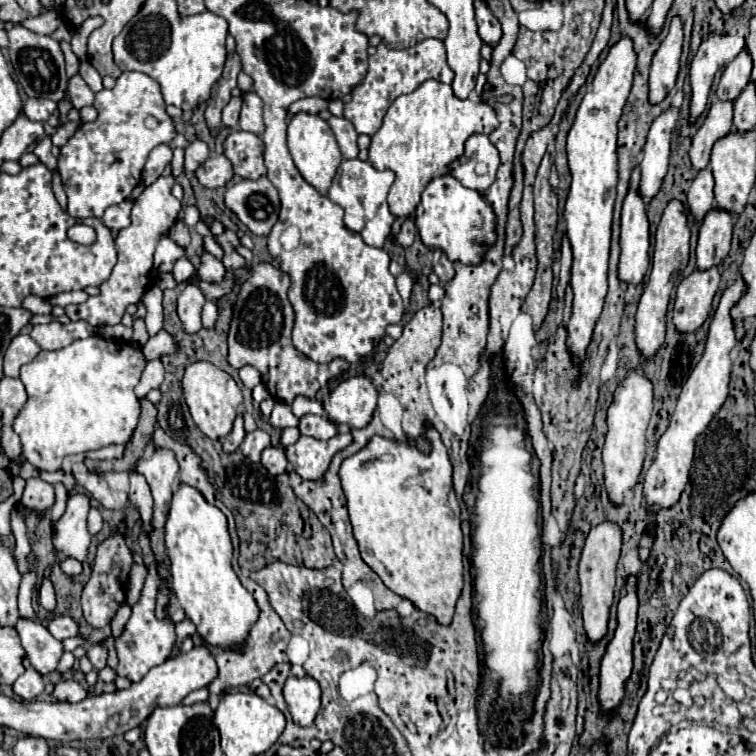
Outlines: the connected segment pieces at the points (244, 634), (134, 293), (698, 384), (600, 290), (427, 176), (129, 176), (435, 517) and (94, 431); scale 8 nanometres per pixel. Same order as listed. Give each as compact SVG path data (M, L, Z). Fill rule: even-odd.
M180 484L174 492L168 520L166 520L166 550L170 558L170 590L178 598L182 610L186 612L186 618L190 618L202 636L202 640L208 646L220 646L224 650L244 650L244 642L248 640L248 630L256 624L256 618L260 614L256 600L252 594L240 584L236 572L232 570L232 542L228 536L228 522L226 516L212 504L204 500L204 496L190 486Z
M160 176L154 184L146 186L146 190L136 198L132 208L132 224L118 232L116 250L118 262L112 270L112 276L100 286L98 296L90 296L84 304L66 306L66 316L70 320L86 320L92 326L118 324L128 304L138 304L146 290L152 286L152 254L162 234L170 230L180 212L180 200L176 200L170 190L174 186L174 176Z
M738 276L738 280L724 290L720 304L712 316L702 360L696 364L696 368L688 376L688 380L682 388L682 394L678 398L678 404L676 404L676 412L670 418L670 426L662 434L662 438L658 440L656 458L644 476L644 498L646 498L648 508L668 508L668 506L674 506L678 502L678 498L688 482L690 466L694 460L696 438L698 438L698 434L702 434L706 430L712 416L720 410L720 406L724 404L724 400L728 396L732 350L738 344L736 326L734 326L734 318L732 318L730 310L744 296L744 290L748 290L748 284L744 282L742 276Z
M620 38L608 52L606 60L600 64L592 90L584 96L576 120L568 132L568 162L572 174L572 186L566 200L564 220L566 236L572 244L574 264L572 264L572 292L574 306L572 318L568 324L568 350L576 356L574 362L584 360L584 350L592 338L592 330L602 312L604 296L608 290L606 270L608 270L608 252L610 252L610 226L612 226L612 208L616 198L618 182L618 158L616 158L616 122L620 120L620 110L628 98L632 86L632 74L636 68L636 52L632 50L630 38Z
M426 80L412 94L398 96L386 116L382 128L372 136L368 148L368 162L374 168L386 168L396 174L388 192L390 212L394 216L410 218L420 204L420 194L434 176L450 172L450 164L464 154L464 142L472 134L492 134L500 126L496 110L482 100L460 100L454 96L450 84Z
M122 72L112 90L102 90L95 94L94 108L98 110L98 118L94 122L80 124L58 156L58 172L68 196L68 214L74 218L100 218L108 206L126 200L142 178L150 150L158 144L170 144L170 140L176 136L174 122L164 110L166 104L160 94L160 84L154 78L148 78L148 74Z
M428 426L426 436L432 442L432 450L428 454L416 450L412 442L396 442L374 436L366 448L342 462L338 476L348 500L350 522L354 526L354 538L360 546L362 560L394 594L408 598L418 610L434 616L438 624L448 626L454 616L454 606L462 594L460 505L452 488L452 464L440 434ZM384 456L392 456L392 460L384 462Z
M100 336L76 340L70 346L52 352L42 350L30 364L24 364L20 370L20 380L28 392L28 402L24 410L20 410L20 414L14 418L14 432L22 440L24 458L38 470L56 472L68 454L100 450L110 444L126 444L140 416L140 402L134 394L134 386L138 384L144 366L146 358L142 350L128 342L106 340Z

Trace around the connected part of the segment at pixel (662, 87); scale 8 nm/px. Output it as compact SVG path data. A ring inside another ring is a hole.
M672 16L666 38L656 50L650 66L650 102L658 104L664 100L670 88L674 88L678 76L678 62L682 52L682 18Z

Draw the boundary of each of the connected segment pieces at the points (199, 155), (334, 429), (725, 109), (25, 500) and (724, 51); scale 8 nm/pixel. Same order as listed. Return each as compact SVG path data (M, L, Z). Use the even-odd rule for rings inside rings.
M194 140L188 144L186 148L186 174L192 176L196 172L196 168L208 158L208 146L202 140Z
M314 414L302 416L298 428L302 434L318 438L318 440L330 440L338 434L338 426L332 420L324 418L324 416L314 416Z
M712 102L704 124L692 138L690 160L694 168L706 168L714 142L732 130L732 102Z
M28 478L20 502L30 510L46 510L54 504L54 486L40 478Z
M718 32L706 34L690 64L690 86L692 86L690 122L694 122L706 108L714 74L722 66L732 62L742 52L742 48L744 42L738 42L734 36Z

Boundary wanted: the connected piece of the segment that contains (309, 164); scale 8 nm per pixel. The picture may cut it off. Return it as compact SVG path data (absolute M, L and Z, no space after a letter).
M306 112L294 114L290 124L288 124L288 150L292 154L296 168L302 174L302 178L308 184L312 184L318 192L326 194L330 188L330 182L338 170L338 164L342 162L338 142L334 138L328 122L322 120L318 114L306 114Z

